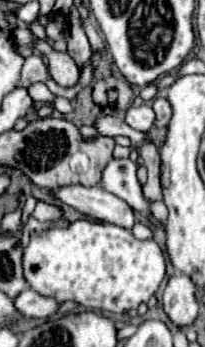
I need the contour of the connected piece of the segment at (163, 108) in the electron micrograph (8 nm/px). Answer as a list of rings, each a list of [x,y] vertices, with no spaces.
[[[156,97],[154,103],[152,103],[152,109],[156,113],[154,127],[166,127],[168,121],[170,121],[170,117],[172,117],[172,107],[170,107],[168,99],[166,97]]]

